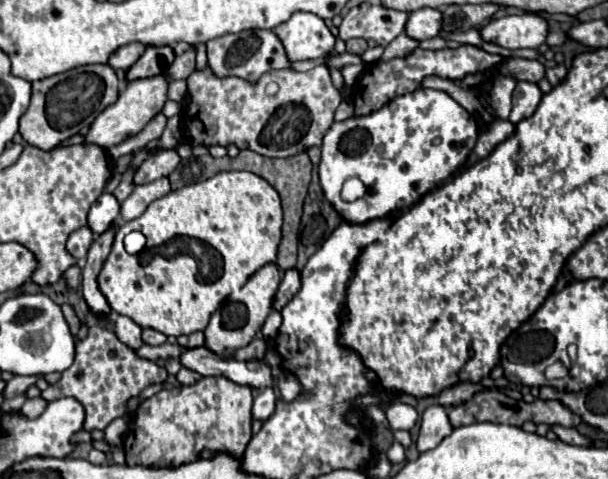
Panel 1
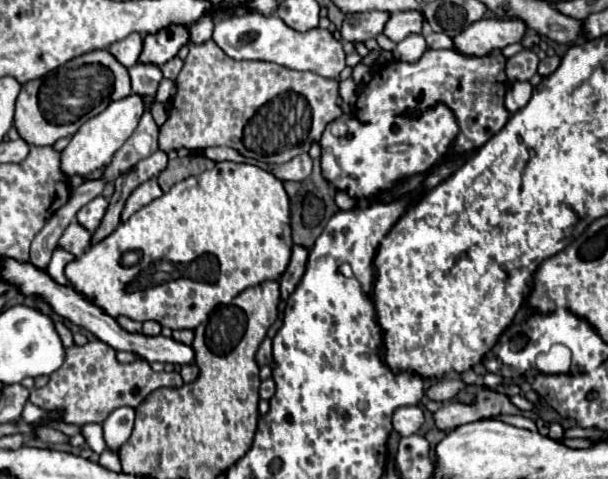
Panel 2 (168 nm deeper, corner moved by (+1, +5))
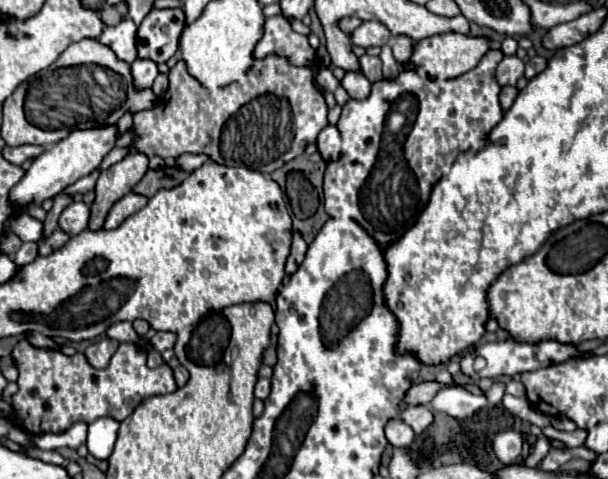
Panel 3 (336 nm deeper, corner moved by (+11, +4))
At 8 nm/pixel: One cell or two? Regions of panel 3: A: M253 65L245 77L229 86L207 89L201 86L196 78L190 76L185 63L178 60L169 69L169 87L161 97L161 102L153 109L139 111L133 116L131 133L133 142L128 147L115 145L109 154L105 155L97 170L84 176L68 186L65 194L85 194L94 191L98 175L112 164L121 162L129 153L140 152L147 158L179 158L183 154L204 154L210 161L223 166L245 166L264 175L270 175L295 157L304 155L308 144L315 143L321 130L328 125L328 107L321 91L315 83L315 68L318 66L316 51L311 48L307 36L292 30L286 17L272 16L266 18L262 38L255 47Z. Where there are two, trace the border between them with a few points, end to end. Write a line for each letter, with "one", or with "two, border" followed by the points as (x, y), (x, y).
A: two, border (256, 59), (269, 53), (276, 53), (286, 57), (295, 65), (309, 65), (314, 68)

